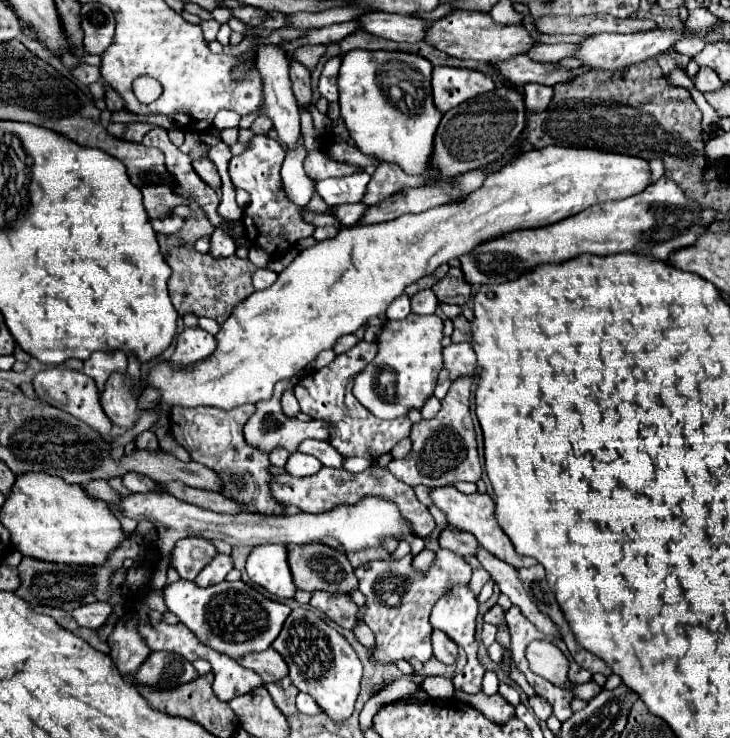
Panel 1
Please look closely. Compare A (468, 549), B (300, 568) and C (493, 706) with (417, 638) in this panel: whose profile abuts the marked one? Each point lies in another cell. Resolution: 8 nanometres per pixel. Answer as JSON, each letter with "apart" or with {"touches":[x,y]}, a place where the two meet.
{"A":{"touches":[453,551]},"B":{"touches":[356,577]},"C":"apart"}

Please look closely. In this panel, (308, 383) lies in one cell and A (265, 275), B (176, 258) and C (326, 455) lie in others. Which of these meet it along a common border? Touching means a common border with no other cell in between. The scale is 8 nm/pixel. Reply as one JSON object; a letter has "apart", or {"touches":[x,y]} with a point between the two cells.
{"A":"apart","B":"apart","C":{"touches":[335,449]}}

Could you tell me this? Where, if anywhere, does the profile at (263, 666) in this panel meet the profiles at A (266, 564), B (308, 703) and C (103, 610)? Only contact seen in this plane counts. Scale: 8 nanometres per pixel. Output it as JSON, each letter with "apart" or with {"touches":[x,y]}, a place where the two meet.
{"A":"apart","B":"apart","C":"apart"}

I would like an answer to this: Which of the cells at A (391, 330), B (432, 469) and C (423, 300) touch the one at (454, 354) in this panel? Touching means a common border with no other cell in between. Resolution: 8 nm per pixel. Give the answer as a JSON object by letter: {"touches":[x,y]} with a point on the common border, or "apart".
{"A":{"touches":[443,357]},"B":{"touches":[463,374]},"C":"apart"}

